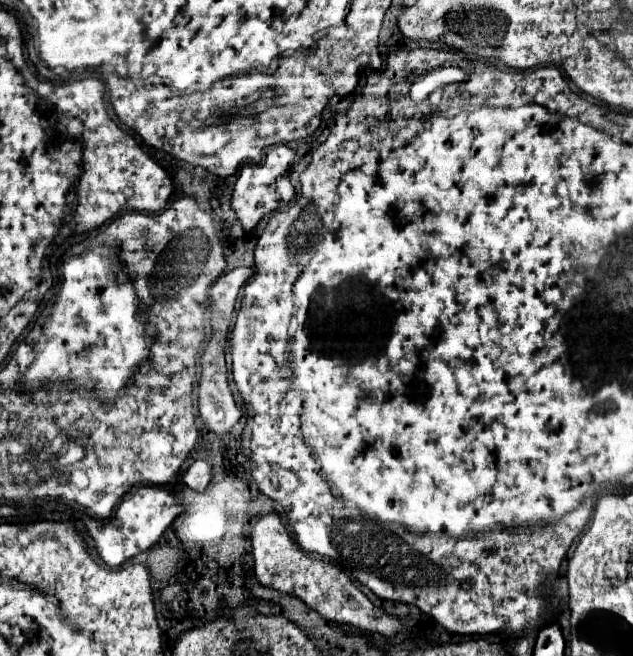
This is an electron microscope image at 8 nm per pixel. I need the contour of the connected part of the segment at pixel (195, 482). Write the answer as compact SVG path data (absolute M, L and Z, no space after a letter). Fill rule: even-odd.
M194 461L184 473L184 483L194 491L204 491L212 479L212 465L208 461Z

